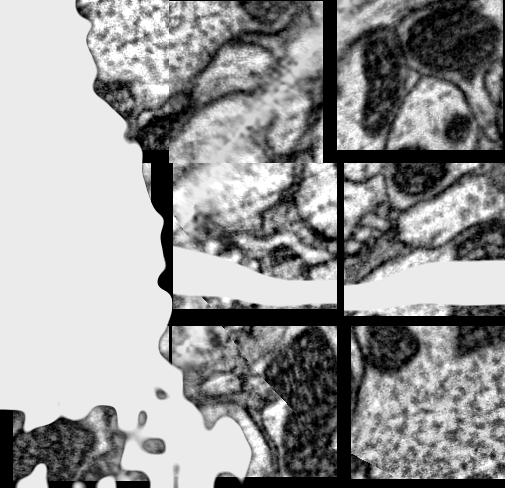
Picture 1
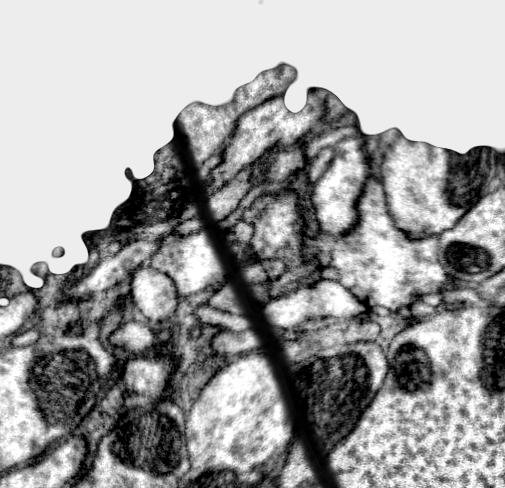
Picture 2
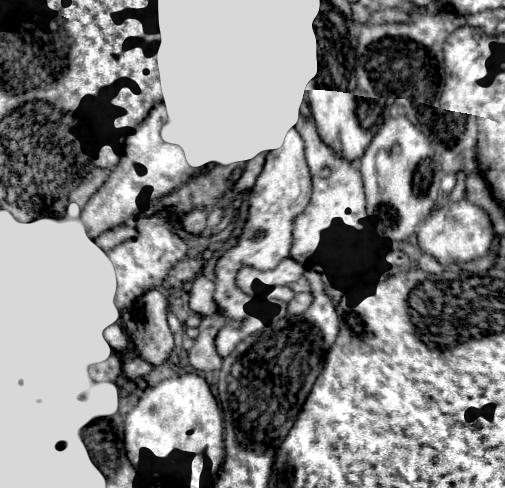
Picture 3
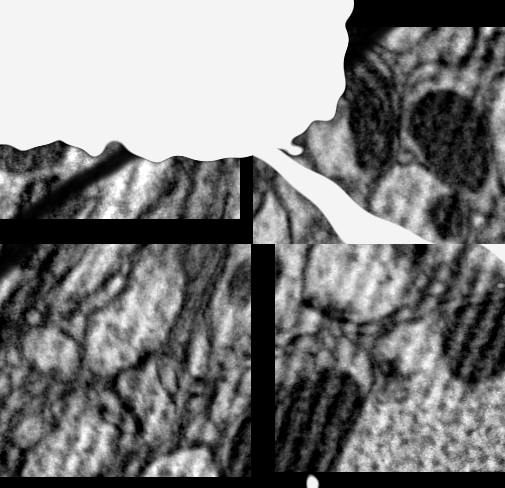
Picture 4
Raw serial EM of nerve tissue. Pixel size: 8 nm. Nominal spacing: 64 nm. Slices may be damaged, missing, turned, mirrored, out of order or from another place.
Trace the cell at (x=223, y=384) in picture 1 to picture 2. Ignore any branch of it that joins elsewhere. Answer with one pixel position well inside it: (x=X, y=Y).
(x=248, y=341)

